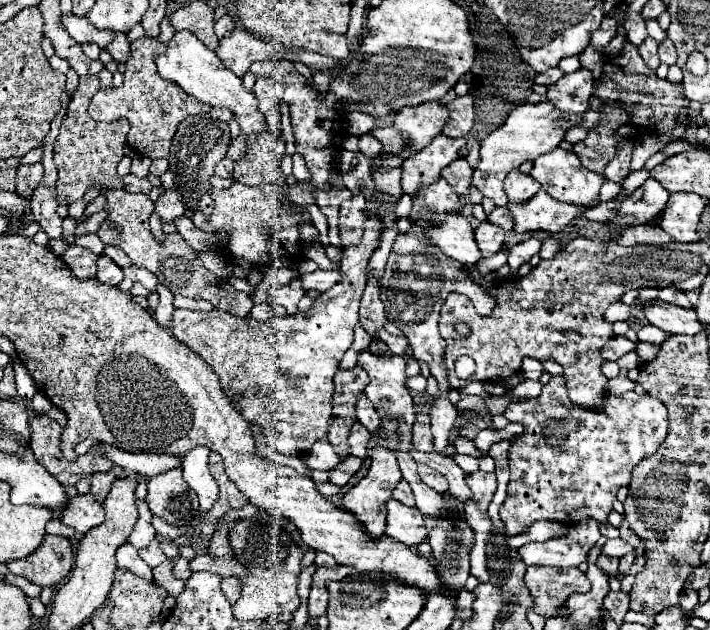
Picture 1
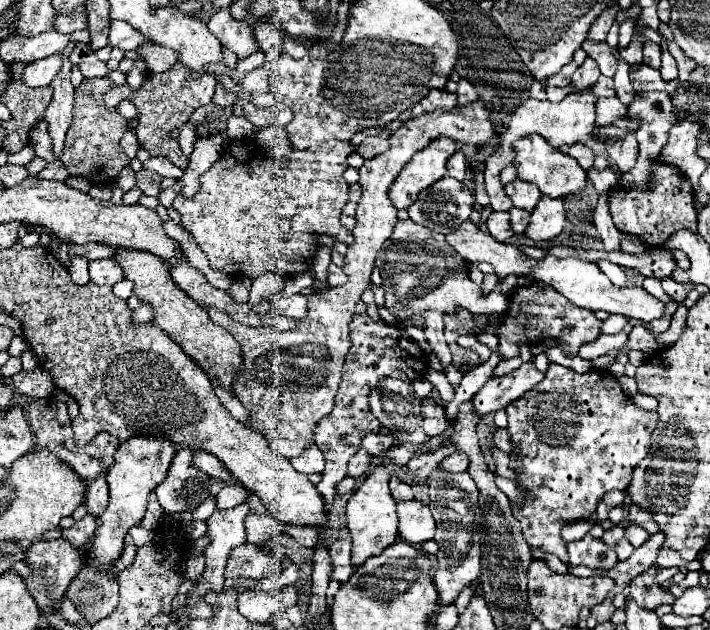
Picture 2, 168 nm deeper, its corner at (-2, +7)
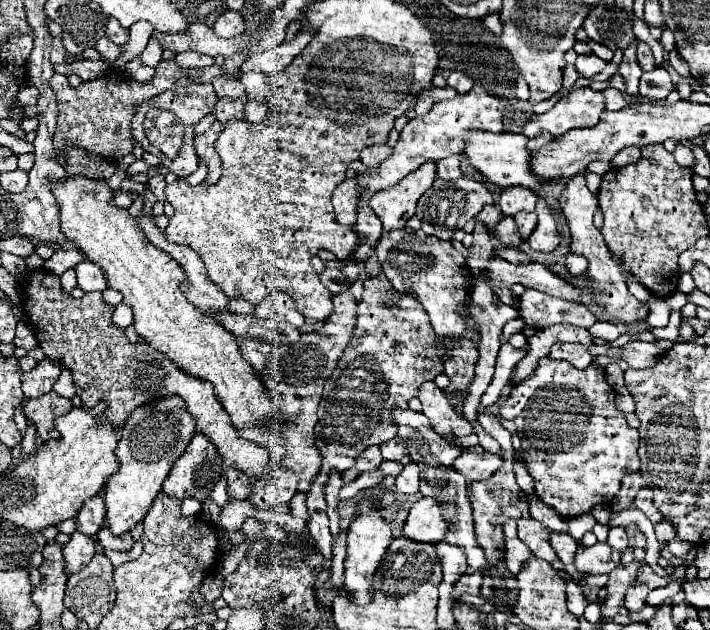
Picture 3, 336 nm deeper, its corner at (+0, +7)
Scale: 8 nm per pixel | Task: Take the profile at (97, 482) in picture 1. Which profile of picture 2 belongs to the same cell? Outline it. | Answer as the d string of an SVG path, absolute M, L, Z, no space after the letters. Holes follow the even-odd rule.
M99 475L87 489L87 497L85 497L85 507L89 515L99 517L109 503L109 493L107 493L107 481L105 475Z

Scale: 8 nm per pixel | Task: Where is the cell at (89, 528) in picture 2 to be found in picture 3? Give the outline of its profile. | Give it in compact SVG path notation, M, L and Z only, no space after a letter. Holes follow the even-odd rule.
M81 531L71 533L71 541L67 545L63 545L63 557L67 563L67 573L77 573L81 571L91 557L95 555L95 539L83 535Z

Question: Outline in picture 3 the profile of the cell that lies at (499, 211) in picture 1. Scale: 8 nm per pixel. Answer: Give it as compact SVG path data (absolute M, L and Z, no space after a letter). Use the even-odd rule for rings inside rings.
M517 213L513 219L515 219L517 229L519 229L523 239L527 239L533 233L535 225L537 225L537 215L535 213Z

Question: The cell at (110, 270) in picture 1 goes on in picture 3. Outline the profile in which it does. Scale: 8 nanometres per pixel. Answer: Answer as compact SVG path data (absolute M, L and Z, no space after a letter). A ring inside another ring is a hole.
M89 259L81 261L77 267L77 283L83 291L105 291L107 289L107 277L103 273L103 267L99 263L91 263Z

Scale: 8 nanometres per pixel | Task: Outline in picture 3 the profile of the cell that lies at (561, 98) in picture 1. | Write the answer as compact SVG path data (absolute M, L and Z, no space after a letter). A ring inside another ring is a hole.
M589 53L589 55L579 55L577 61L575 61L575 67L577 67L577 71L579 71L581 77L593 79L599 71L603 71L607 67L607 63L603 59L599 59L597 55Z

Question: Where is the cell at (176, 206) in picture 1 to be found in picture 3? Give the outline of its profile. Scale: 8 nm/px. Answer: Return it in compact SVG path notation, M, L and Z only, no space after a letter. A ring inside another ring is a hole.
M215 121L203 135L199 135L197 139L195 139L195 149L197 149L197 155L207 163L207 177L205 177L205 183L207 185L213 185L213 183L217 183L219 181L219 177L221 177L221 161L219 161L219 155L217 155L217 151L215 151L215 139L217 139L217 135L221 133L221 127L223 127L223 123L219 123L219 121Z

